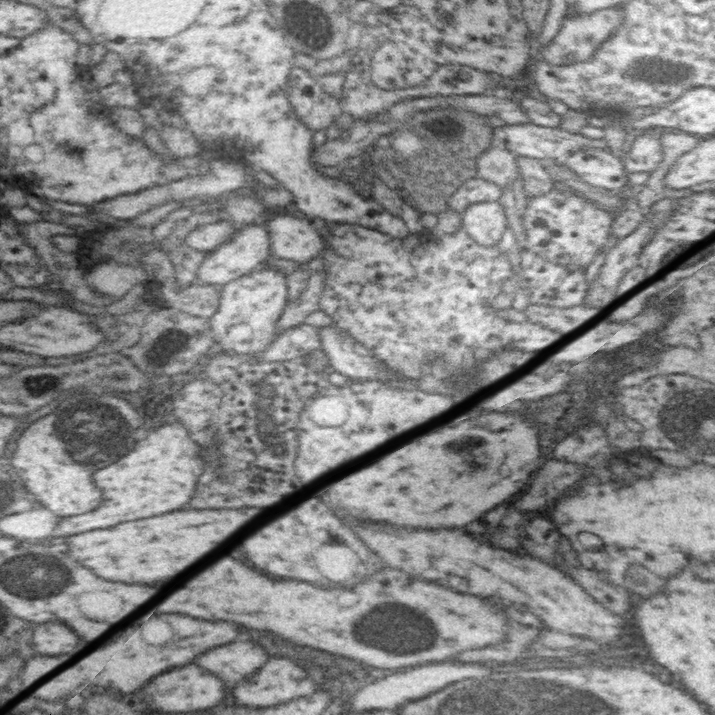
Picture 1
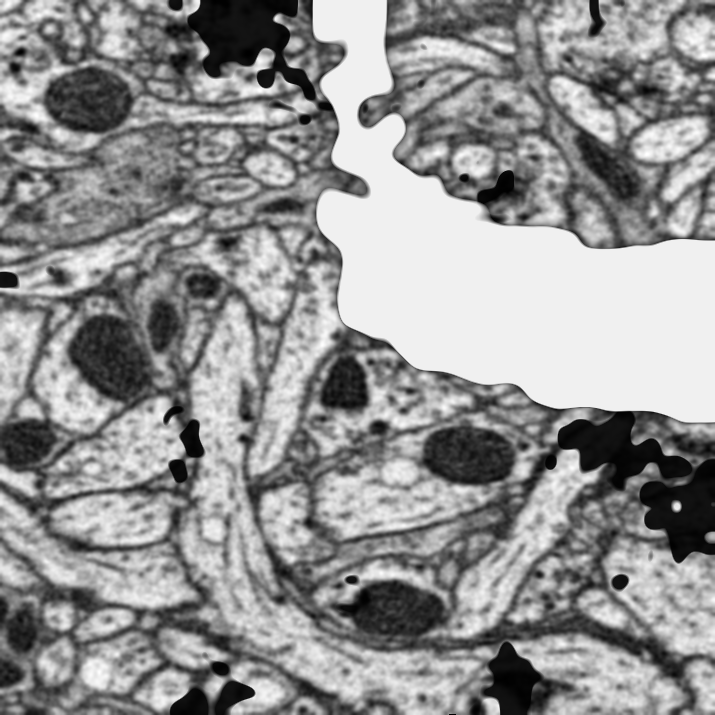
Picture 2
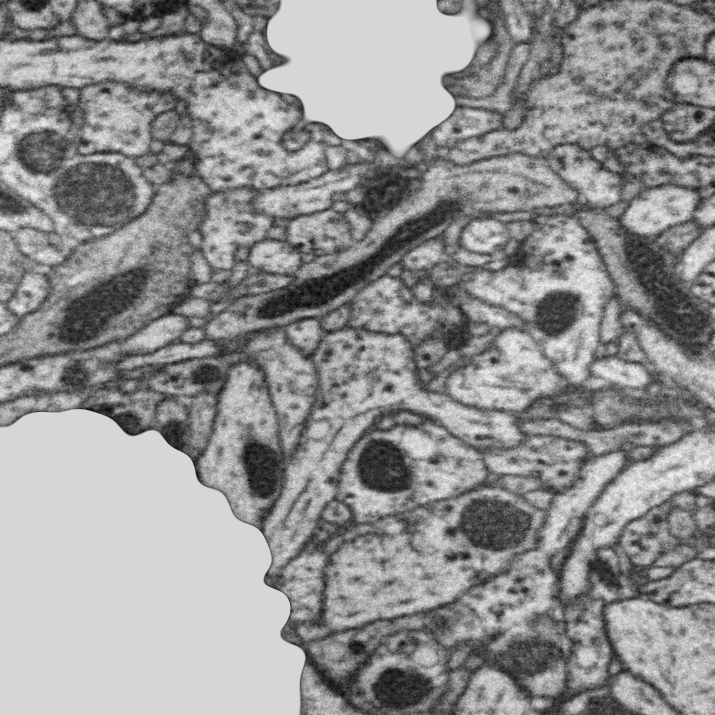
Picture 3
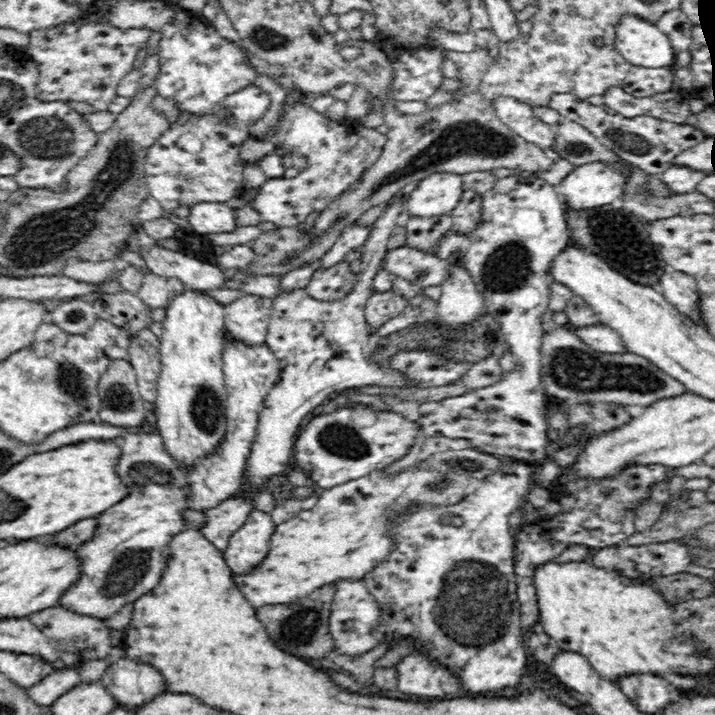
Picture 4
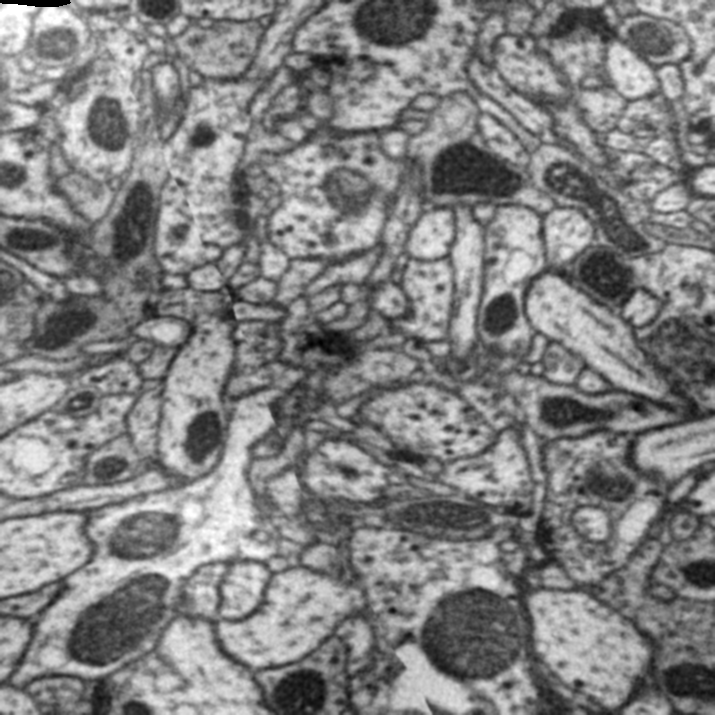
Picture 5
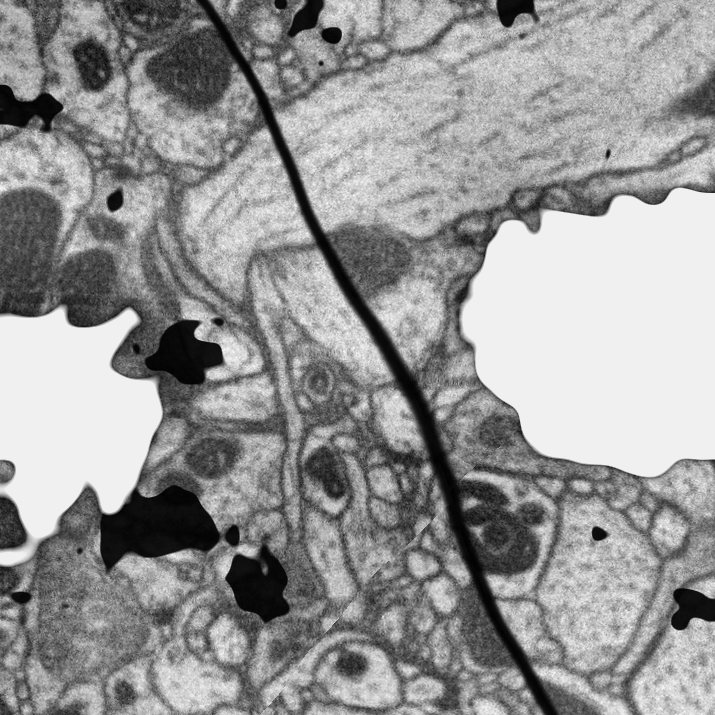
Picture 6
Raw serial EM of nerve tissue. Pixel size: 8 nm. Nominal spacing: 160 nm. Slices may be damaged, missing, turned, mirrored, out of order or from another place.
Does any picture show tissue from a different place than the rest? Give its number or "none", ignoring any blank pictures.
6

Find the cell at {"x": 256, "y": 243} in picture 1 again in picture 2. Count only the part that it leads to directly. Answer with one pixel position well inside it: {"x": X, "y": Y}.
{"x": 67, "y": 270}

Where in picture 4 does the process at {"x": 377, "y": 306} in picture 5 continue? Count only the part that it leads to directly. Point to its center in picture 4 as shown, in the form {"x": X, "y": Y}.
{"x": 426, "y": 270}

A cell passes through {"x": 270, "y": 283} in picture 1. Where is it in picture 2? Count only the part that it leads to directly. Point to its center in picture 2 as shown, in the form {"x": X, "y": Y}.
{"x": 254, "y": 261}

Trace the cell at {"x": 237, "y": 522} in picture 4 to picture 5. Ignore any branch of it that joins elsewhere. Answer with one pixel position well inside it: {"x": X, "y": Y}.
{"x": 201, "y": 592}

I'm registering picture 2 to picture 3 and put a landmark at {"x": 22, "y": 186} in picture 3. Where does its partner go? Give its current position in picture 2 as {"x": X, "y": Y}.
{"x": 18, "y": 92}

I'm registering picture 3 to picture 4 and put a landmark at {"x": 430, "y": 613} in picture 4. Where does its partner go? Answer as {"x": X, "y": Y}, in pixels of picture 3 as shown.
{"x": 485, "y": 655}

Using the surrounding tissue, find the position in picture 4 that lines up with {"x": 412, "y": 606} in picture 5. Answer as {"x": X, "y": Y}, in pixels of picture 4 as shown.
{"x": 416, "y": 575}

